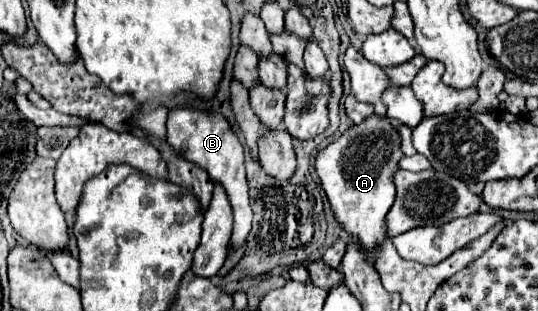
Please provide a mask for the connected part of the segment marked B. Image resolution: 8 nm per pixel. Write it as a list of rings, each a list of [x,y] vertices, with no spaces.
[[[176,107],[168,111],[168,123],[166,123],[166,139],[170,145],[180,151],[188,161],[196,163],[198,167],[204,167],[212,181],[218,181],[224,185],[232,209],[234,209],[234,233],[230,247],[240,247],[248,233],[252,223],[252,207],[248,199],[248,181],[246,181],[246,169],[244,169],[244,147],[238,141],[236,133],[232,131],[228,119],[220,113],[206,113],[196,111],[188,107]]]

